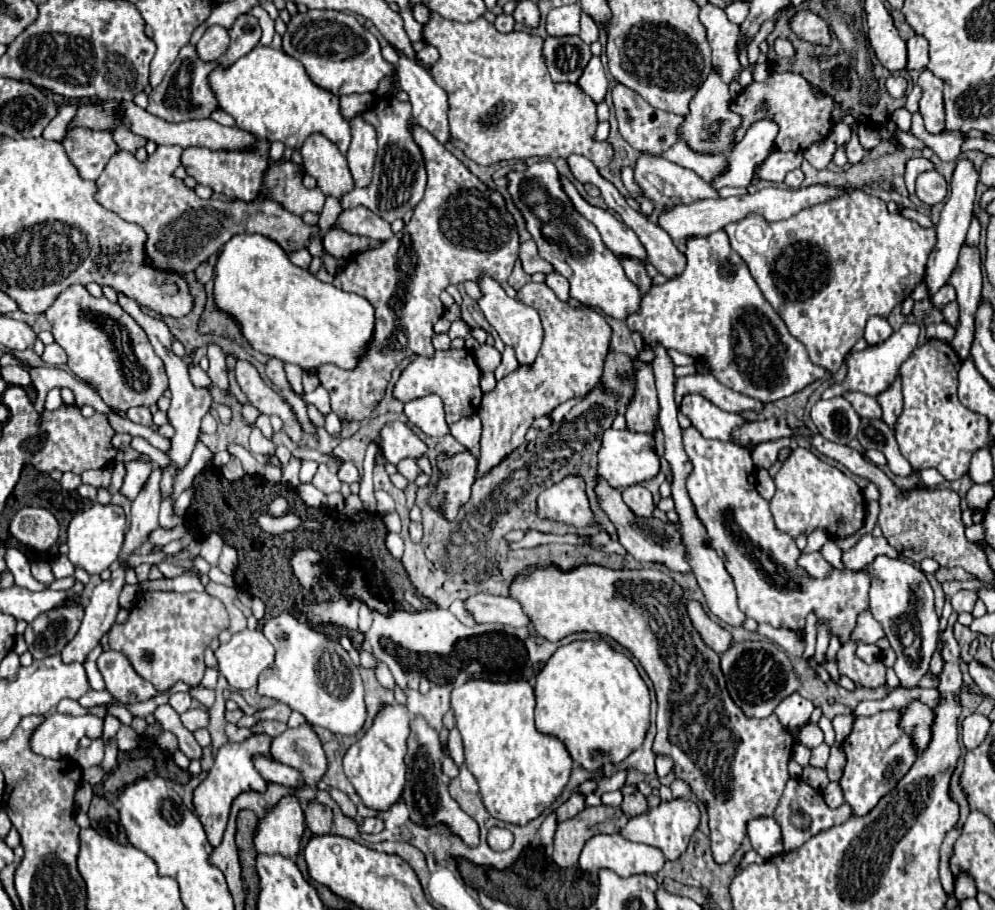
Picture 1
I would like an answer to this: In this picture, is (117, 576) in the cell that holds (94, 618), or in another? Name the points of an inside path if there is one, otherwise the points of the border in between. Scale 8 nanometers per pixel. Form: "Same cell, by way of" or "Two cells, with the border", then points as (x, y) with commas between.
Same cell, by way of (104, 599)

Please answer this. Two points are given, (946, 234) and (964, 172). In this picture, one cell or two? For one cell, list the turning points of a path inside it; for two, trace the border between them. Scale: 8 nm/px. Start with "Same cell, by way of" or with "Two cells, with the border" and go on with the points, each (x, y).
Same cell, by way of (955, 203)

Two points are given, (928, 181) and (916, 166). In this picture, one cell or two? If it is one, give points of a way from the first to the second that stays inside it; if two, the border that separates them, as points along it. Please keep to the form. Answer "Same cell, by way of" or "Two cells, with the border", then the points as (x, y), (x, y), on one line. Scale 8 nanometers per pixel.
Two cells, with the border (916, 195), (917, 178), (923, 172), (928, 172), (929, 170), (934, 169)

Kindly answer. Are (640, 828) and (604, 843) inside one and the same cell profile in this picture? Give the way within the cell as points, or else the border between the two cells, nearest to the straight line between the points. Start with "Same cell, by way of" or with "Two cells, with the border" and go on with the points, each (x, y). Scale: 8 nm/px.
Two cells, with the border (620, 833), (623, 838), (631, 842), (638, 842), (658, 848), (663, 853), (666, 861)

